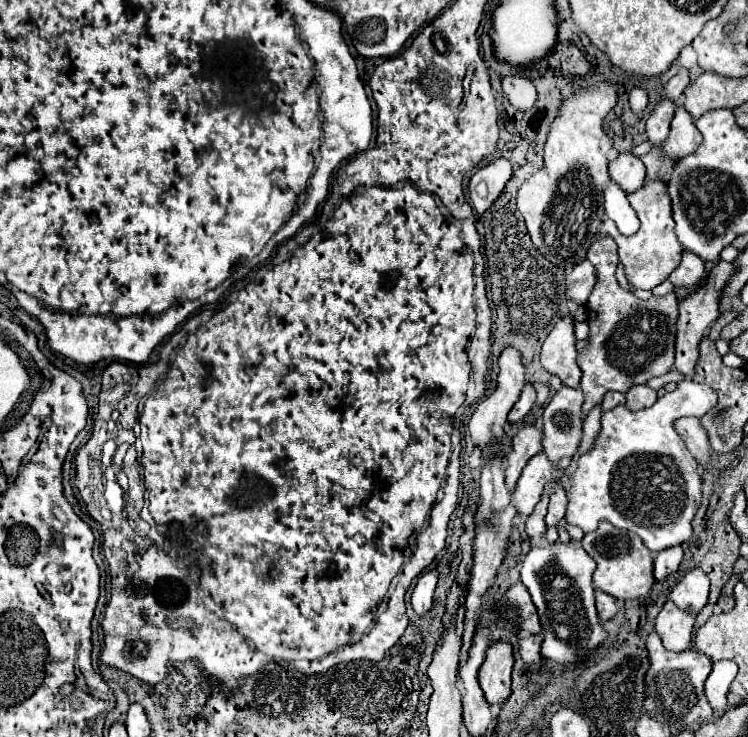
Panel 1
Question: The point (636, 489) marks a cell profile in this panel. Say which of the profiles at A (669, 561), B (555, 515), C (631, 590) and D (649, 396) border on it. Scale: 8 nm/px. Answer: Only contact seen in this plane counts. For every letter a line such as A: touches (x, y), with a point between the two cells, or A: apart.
A: touches (668, 548)
B: touches (566, 505)
C: touches (625, 530)
D: touches (642, 408)

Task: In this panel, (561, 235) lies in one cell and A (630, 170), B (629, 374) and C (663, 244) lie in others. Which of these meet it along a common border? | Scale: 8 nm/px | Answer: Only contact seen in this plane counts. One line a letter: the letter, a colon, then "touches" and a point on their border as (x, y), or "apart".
A: touches (608, 171)
B: touches (590, 246)
C: touches (599, 226)

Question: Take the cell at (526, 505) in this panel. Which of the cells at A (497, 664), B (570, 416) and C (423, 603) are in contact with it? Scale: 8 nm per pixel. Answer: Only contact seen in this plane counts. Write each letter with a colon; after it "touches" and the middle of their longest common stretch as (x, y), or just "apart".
A: apart
B: touches (549, 461)
C: apart

